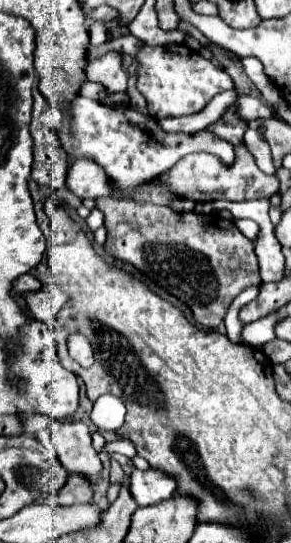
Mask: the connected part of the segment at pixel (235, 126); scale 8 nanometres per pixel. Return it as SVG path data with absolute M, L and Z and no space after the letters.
M235 103L215 121L211 127L207 127L211 133L215 133L219 139L225 139L231 145L243 145L243 133L249 129L249 121L243 119L237 113Z

